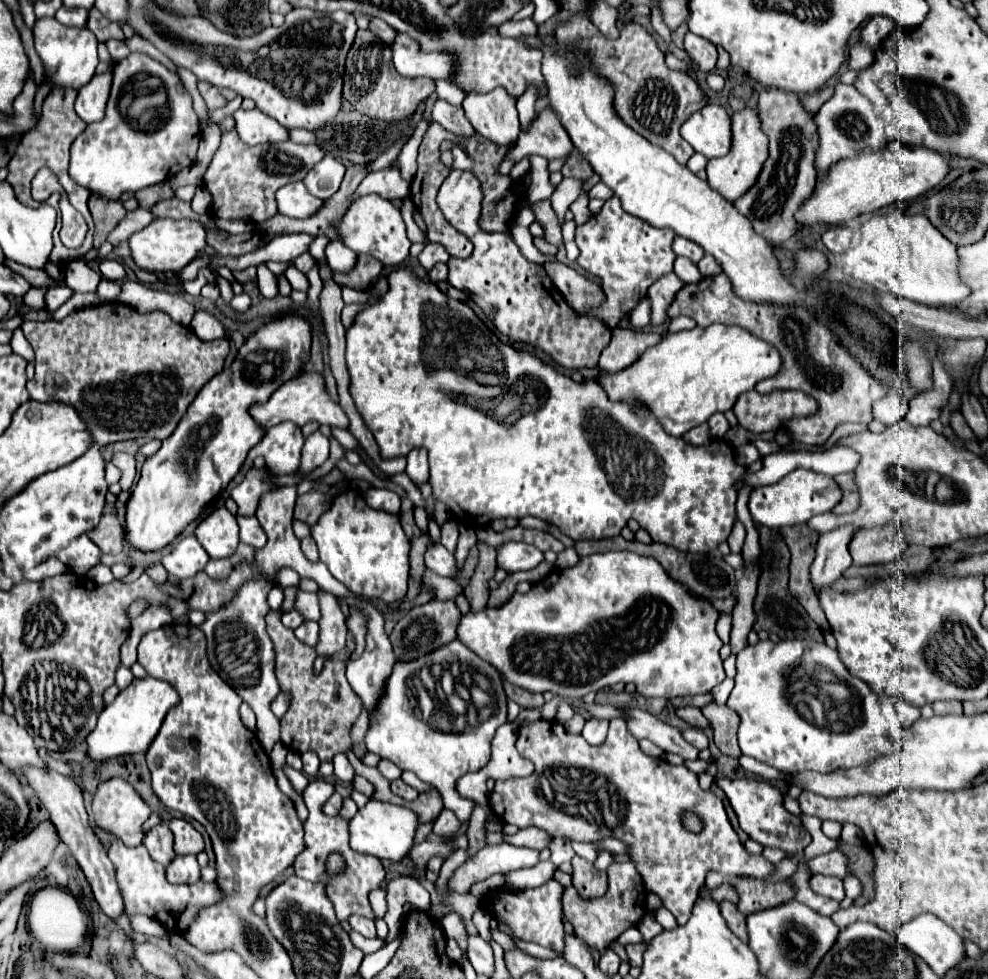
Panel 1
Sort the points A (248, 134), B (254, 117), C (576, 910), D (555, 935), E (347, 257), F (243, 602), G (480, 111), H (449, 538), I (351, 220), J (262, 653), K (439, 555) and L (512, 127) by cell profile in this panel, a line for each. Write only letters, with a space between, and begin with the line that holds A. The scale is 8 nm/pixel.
A B
C
D
E
F J
G L
H
I
K

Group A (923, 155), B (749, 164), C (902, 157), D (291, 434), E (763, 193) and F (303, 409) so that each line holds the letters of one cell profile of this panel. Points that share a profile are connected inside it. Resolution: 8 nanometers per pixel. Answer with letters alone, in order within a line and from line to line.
A C
B
D
E
F

